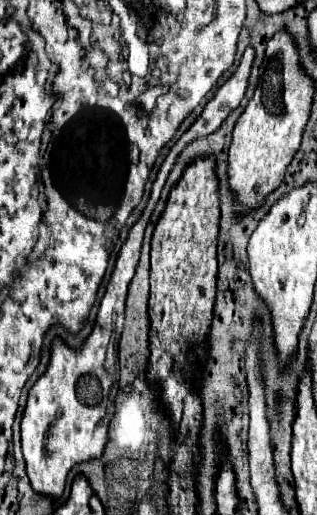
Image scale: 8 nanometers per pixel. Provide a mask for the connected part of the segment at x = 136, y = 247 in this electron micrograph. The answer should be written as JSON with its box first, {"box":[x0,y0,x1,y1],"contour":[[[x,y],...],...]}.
{"box":[22,46,254,498],"contour":[[[248,46],[236,72],[228,78],[228,82],[224,82],[218,88],[214,98],[206,104],[202,116],[170,148],[166,160],[160,166],[156,182],[152,184],[150,200],[148,200],[142,216],[138,218],[138,222],[132,226],[128,240],[124,242],[124,246],[118,254],[118,260],[116,260],[112,278],[106,286],[106,294],[102,298],[94,328],[92,328],[90,336],[86,338],[82,350],[70,350],[62,340],[54,340],[54,344],[52,344],[52,356],[50,356],[48,370],[32,386],[30,396],[28,396],[28,404],[26,404],[26,410],[22,416],[22,452],[24,452],[24,460],[26,460],[26,472],[28,472],[28,478],[30,478],[34,492],[38,492],[42,496],[60,498],[62,490],[64,490],[66,476],[72,470],[72,466],[102,456],[102,450],[108,442],[108,424],[110,424],[112,414],[114,414],[114,382],[112,382],[112,376],[106,372],[104,362],[106,362],[110,338],[116,332],[116,322],[124,320],[124,302],[126,302],[126,294],[128,294],[128,284],[130,284],[130,280],[136,272],[138,260],[140,260],[140,246],[142,246],[142,238],[144,238],[144,228],[150,220],[150,214],[152,214],[152,210],[160,198],[162,186],[164,186],[174,162],[178,160],[178,154],[194,138],[204,138],[204,136],[212,134],[228,118],[228,114],[234,108],[238,108],[238,104],[244,98],[246,88],[248,88],[252,62],[254,62],[254,48]]]}

